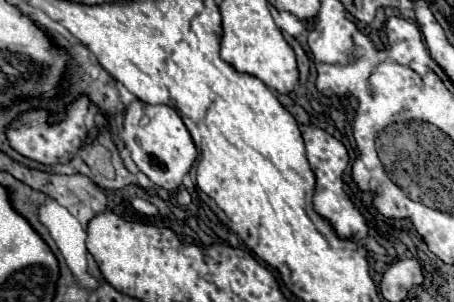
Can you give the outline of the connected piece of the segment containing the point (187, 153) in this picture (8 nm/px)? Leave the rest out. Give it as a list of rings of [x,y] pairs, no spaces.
[[[135,100],[127,106],[125,122],[123,122],[123,140],[125,146],[131,152],[133,162],[137,168],[153,180],[157,186],[165,190],[177,190],[185,178],[185,174],[191,170],[193,162],[197,160],[197,148],[193,144],[191,134],[187,132],[183,120],[179,114],[163,104],[151,106],[141,100]]]

